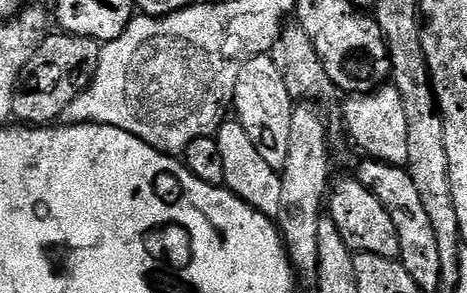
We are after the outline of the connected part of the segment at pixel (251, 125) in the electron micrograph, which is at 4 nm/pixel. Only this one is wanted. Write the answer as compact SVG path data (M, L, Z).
M268 56L253 58L240 68L240 80L236 80L233 113L236 120L248 132L252 144L260 152L260 156L273 170L279 172L288 164L288 139L292 129L292 112L296 102L290 97L288 88L284 88L284 76L280 68Z

